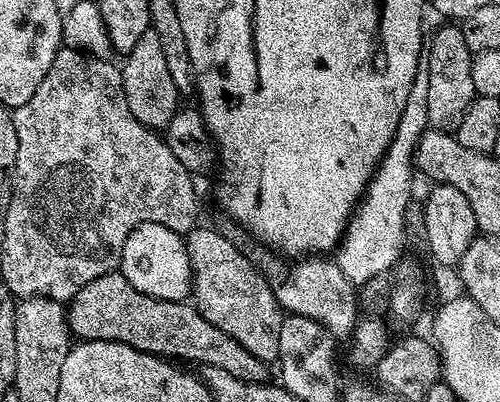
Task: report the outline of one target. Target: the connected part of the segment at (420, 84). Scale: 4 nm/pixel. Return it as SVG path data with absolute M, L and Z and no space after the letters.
M425 75L413 79L413 91L409 91L409 99L405 99L405 111L401 111L401 119L397 119L397 131L387 154L379 163L379 168L367 184L354 213L347 223L347 231L337 246L337 260L341 271L358 287L357 295L360 312L366 316L384 316L390 310L394 274L386 269L394 270L400 260L399 252L403 249L403 232L408 245L413 249L427 249L428 231L425 230L422 204L412 205L413 215L407 227L407 204L411 201L411 184L417 178L415 160L415 144L428 129L429 115L429 79Z

